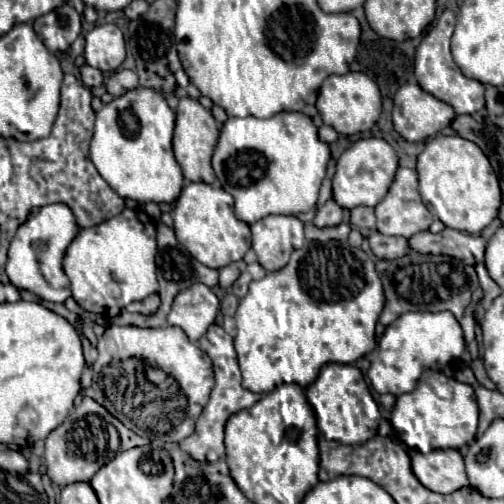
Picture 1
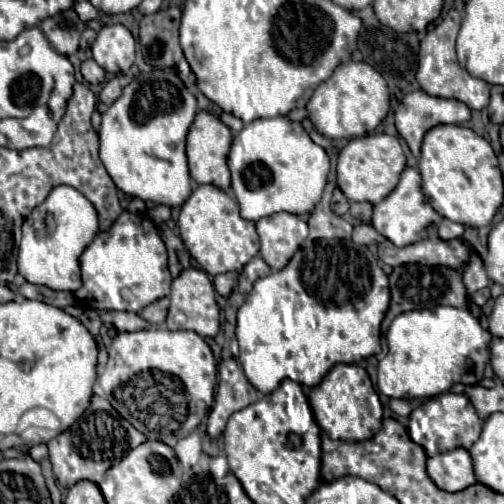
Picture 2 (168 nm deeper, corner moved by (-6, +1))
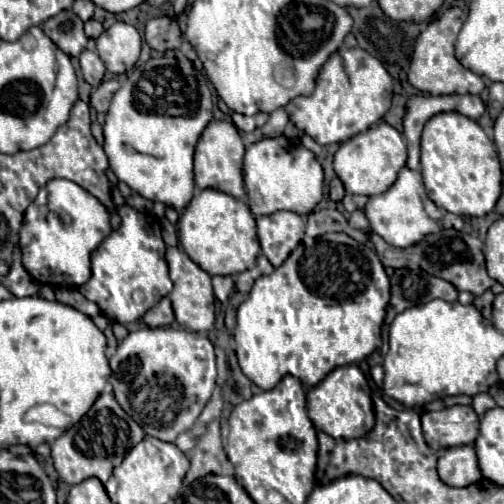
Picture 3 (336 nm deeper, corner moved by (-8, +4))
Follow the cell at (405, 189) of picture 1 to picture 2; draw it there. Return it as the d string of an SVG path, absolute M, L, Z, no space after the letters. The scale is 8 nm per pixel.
M406 167L402 171L400 183L396 185L396 189L388 197L384 197L380 203L374 205L374 215L372 215L374 229L380 235L384 235L386 239L390 239L398 247L410 245L410 243L426 239L426 237L434 237L440 221L442 221L442 215L438 215L432 209L432 205L426 203L426 197L422 193L422 179L420 179L418 169L410 169L410 167Z

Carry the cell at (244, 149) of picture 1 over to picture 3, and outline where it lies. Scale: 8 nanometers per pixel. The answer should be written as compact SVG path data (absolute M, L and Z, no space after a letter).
M284 136L262 138L246 148L244 154L244 184L252 214L274 214L276 210L290 210L300 216L310 214L322 200L322 166L316 156L294 140Z

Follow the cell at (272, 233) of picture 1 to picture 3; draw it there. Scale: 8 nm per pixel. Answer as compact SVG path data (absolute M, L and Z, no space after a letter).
M274 212L258 216L258 240L264 256L278 268L305 236L305 222L294 212Z

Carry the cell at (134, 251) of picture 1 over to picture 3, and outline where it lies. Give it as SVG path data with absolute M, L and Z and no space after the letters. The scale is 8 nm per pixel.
M120 206L118 208L120 216L120 228L112 230L112 234L92 252L92 278L80 286L78 290L92 302L100 306L100 310L110 318L112 322L128 324L140 320L160 298L164 298L172 290L172 280L168 278L168 264L164 260L166 244L160 234L160 226L156 222L150 222L148 214L142 214L130 206Z

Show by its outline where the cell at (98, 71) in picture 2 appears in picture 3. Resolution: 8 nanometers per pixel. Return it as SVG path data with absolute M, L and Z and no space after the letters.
M84 50L80 54L80 70L82 70L82 76L84 80L90 84L90 86L98 86L106 74L106 68L104 68L104 62L100 60L100 56L94 52L94 50Z

